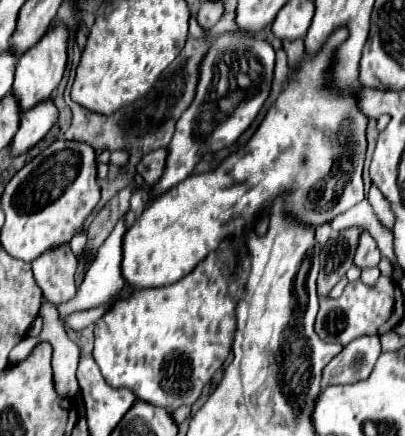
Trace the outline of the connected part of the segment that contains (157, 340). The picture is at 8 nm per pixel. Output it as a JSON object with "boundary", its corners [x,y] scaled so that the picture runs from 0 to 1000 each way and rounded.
{"boundary":[[[551,555],[546,573],[521,578],[467,633],[442,647],[407,661],[343,665],[319,688],[289,693],[235,743],[230,821],[249,844],[254,867],[274,885],[319,890],[343,917],[378,931],[432,940],[442,931],[481,927],[501,885],[521,876],[526,858],[551,839],[560,812],[570,807],[580,761],[580,683],[590,683],[590,665],[600,665],[600,647],[610,642],[610,610],[610,573],[595,569],[595,583],[580,583],[580,573]]]}

